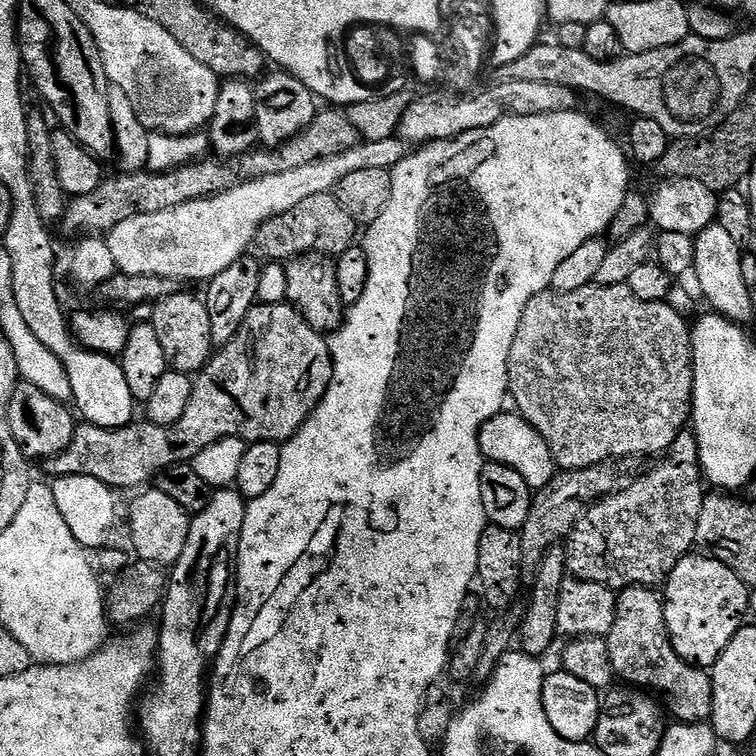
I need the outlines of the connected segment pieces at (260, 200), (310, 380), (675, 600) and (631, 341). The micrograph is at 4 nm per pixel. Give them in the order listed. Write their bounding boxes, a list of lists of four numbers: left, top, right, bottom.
[[106,135,409,281],[51,302,332,490],[662,555,750,670],[508,282,692,469]]

